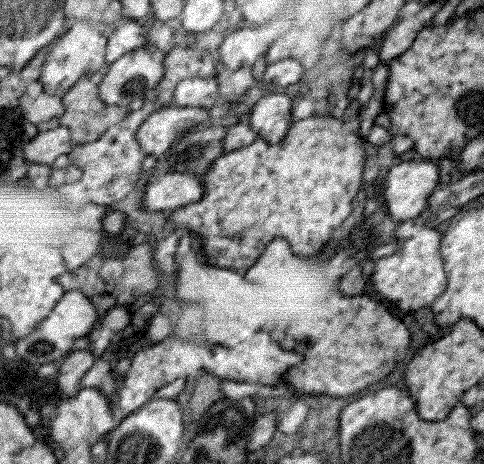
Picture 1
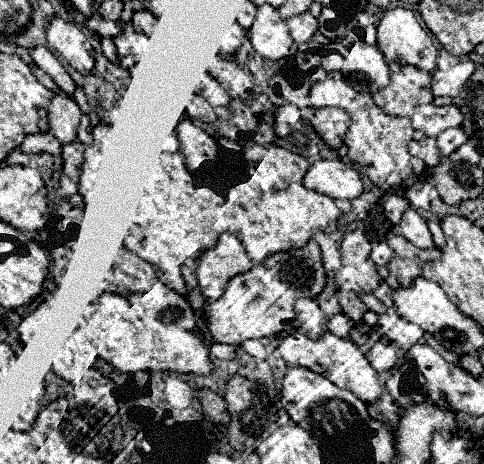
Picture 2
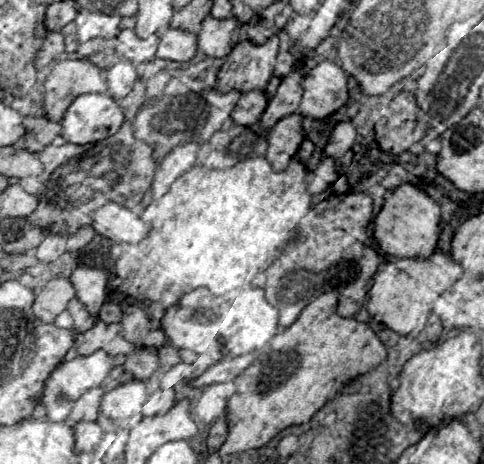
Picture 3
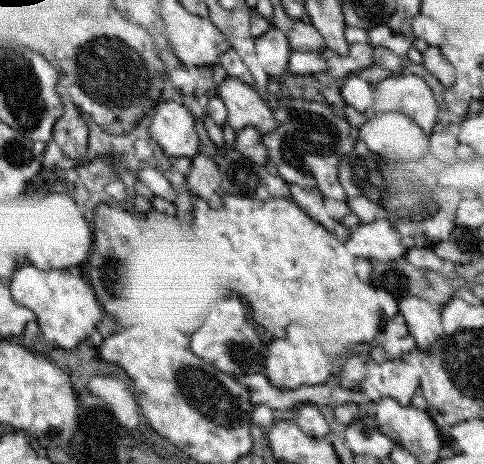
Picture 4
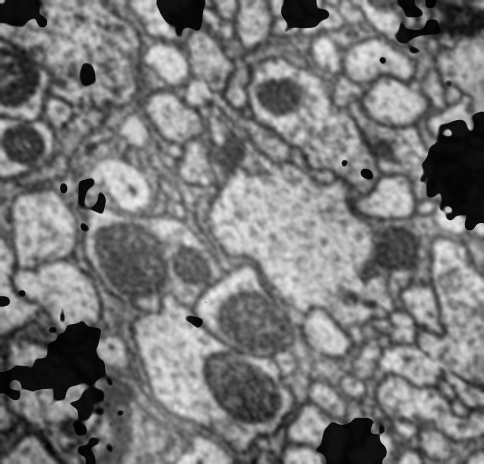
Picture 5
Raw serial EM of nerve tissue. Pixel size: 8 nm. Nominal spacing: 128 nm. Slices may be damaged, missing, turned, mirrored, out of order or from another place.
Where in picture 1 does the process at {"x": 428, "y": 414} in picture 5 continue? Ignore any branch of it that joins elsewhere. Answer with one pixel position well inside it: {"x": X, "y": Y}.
{"x": 73, "y": 316}

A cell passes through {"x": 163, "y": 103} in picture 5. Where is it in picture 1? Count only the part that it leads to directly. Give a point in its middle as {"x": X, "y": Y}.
{"x": 370, "y": 24}

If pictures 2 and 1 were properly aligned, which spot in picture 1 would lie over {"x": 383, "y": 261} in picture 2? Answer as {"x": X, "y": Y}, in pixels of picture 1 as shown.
{"x": 106, "y": 280}

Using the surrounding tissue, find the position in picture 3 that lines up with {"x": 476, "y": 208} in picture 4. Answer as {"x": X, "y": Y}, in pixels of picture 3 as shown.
{"x": 0, "y": 193}

